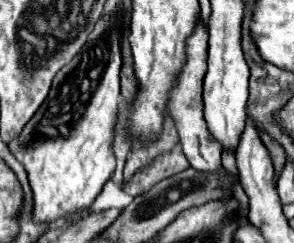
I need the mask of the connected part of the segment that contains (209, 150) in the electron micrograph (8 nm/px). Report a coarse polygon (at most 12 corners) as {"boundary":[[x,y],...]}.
{"boundary":[[198,21],[168,109],[190,165],[220,173],[202,117],[208,33]]}

